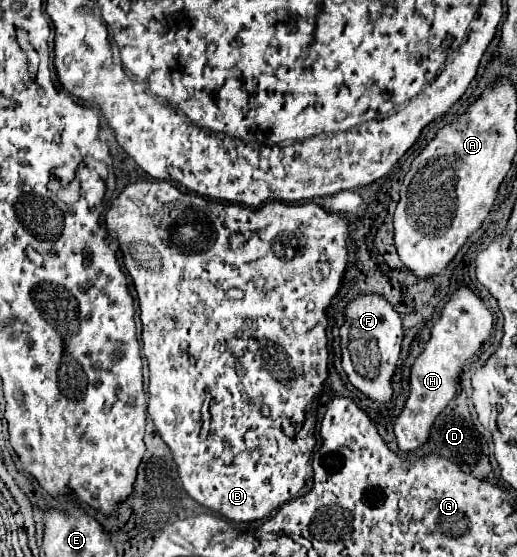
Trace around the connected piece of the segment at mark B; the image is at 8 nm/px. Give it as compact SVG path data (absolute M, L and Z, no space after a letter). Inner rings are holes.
M139 181L127 185L121 195L113 201L111 209L105 215L107 229L111 237L121 243L125 267L133 279L135 291L139 295L139 309L141 309L141 323L143 323L143 355L149 363L149 417L155 423L155 429L163 437L163 441L171 447L173 459L179 469L179 477L183 489L201 505L225 515L233 521L257 521L271 515L279 505L297 497L303 489L307 479L307 467L311 461L311 451L315 447L315 437L309 433L307 439L287 437L281 427L281 415L289 415L293 423L299 427L305 421L305 405L313 401L321 393L321 385L327 379L327 317L325 309L331 305L331 299L339 291L341 277L347 265L347 221L345 215L331 215L323 211L315 203L301 203L301 205L287 205L279 201L265 203L259 209L247 209L239 204L221 203L221 201L207 201L193 193L183 193L175 185L167 181ZM233 235L243 235L243 243L239 247L231 245ZM275 241L281 241L281 247L287 255L279 255L275 251ZM203 391L211 393L211 429L207 441L199 441L201 429L201 405L203 405Z

